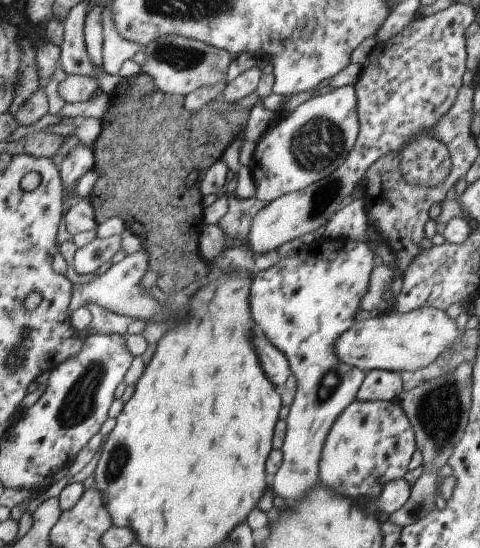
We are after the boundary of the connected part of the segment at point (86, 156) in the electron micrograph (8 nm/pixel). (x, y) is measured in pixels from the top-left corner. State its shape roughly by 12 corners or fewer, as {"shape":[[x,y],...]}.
{"shape":[[79,143],[58,160],[63,215],[73,187],[93,168],[92,149]]}

